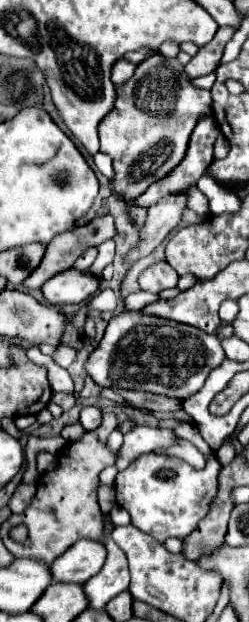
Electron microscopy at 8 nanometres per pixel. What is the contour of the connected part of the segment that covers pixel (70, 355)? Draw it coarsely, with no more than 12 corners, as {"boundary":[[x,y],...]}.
{"boundary":[[60,345],[54,361],[66,367],[76,359],[78,349]]}

